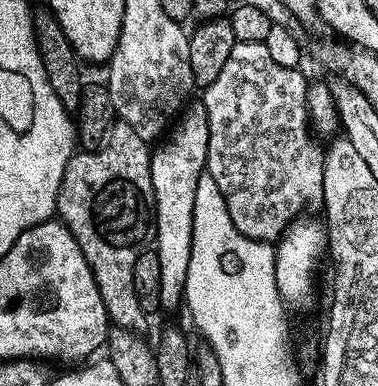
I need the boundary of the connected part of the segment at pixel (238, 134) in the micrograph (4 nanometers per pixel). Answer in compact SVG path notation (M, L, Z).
M237 42L226 60L226 65L222 67L222 72L218 75L218 80L214 84L203 87L202 101L206 108L206 117L209 120L209 150L206 172L218 184L218 192L226 200L226 208L230 212L230 220L234 220L234 228L242 232L242 236L250 236L259 242L271 242L273 244L280 241L285 230L301 217L303 210L319 211L324 205L324 155L320 148L316 148L317 139L314 137L310 123L308 121L308 87L309 79L306 80L300 75L299 69L291 70L282 68L282 64L274 64L270 60L270 52L264 42L246 44Z

